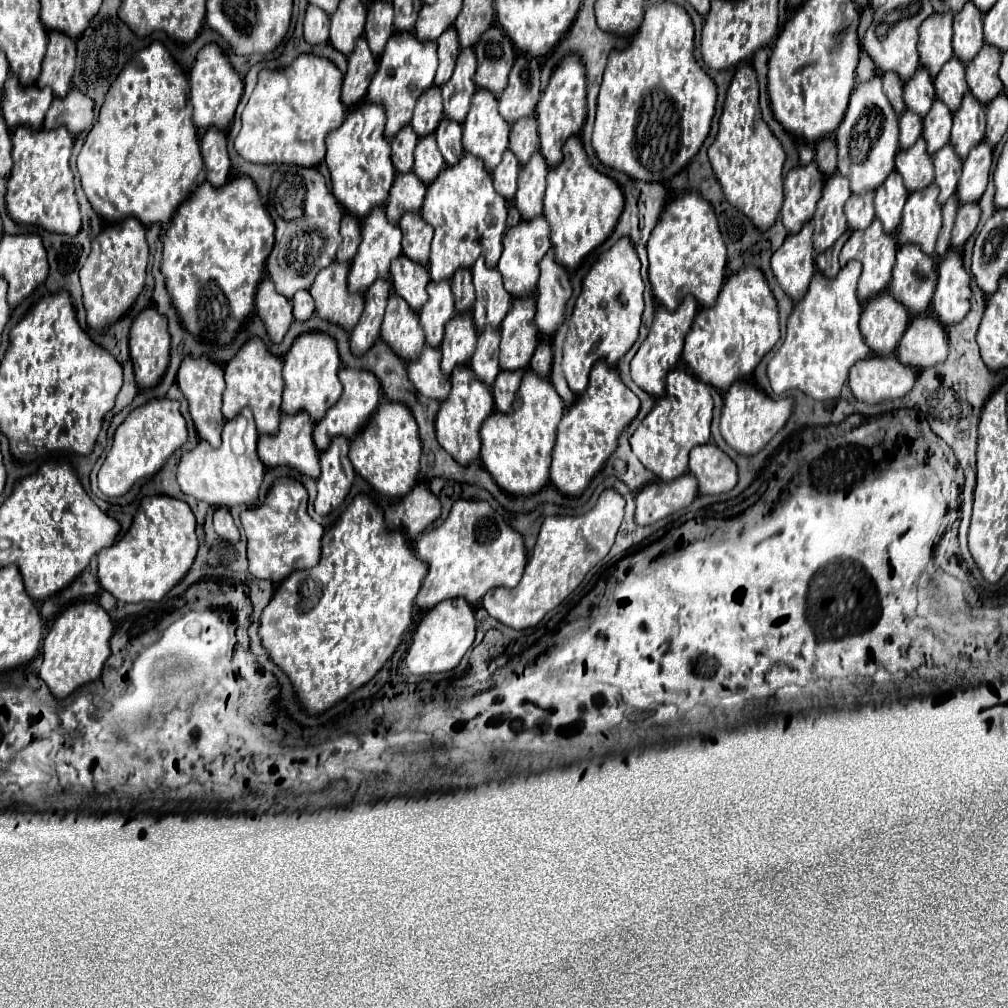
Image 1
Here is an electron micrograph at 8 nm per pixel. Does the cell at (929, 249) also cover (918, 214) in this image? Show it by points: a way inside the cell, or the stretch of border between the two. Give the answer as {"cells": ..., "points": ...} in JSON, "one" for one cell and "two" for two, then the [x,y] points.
{"cells":"one","points":[[927,242],[915,239]]}

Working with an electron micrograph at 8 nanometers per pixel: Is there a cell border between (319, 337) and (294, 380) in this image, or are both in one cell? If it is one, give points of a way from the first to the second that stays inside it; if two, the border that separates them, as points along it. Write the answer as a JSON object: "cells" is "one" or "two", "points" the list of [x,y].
{"cells":"one","points":[[305,370],[293,379]]}

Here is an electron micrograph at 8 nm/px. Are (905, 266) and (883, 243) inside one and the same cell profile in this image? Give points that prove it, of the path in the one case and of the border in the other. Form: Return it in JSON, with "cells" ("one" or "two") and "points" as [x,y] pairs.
{"cells":"two","points":[[888,291],[889,284],[892,280],[892,271],[894,270],[894,265],[896,262],[896,253],[898,246]]}

